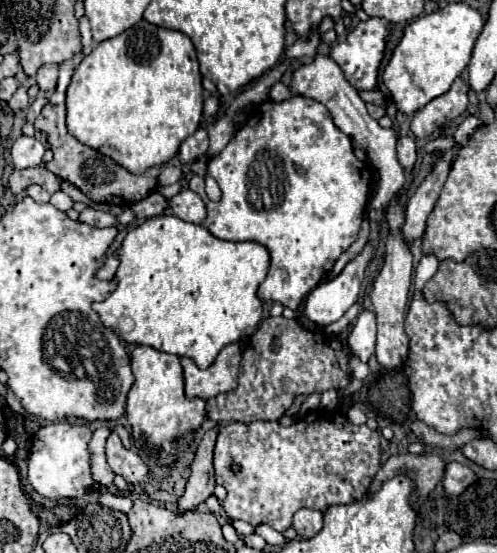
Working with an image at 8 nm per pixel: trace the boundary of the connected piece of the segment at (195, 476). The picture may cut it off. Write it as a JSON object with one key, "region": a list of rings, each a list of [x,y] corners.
{"region":[[[215,424],[211,430],[207,430],[199,442],[197,456],[191,464],[193,474],[189,476],[185,494],[179,498],[179,512],[193,510],[199,502],[205,502],[213,490],[215,490],[215,474],[213,474],[213,448],[217,440],[221,424]]]}

